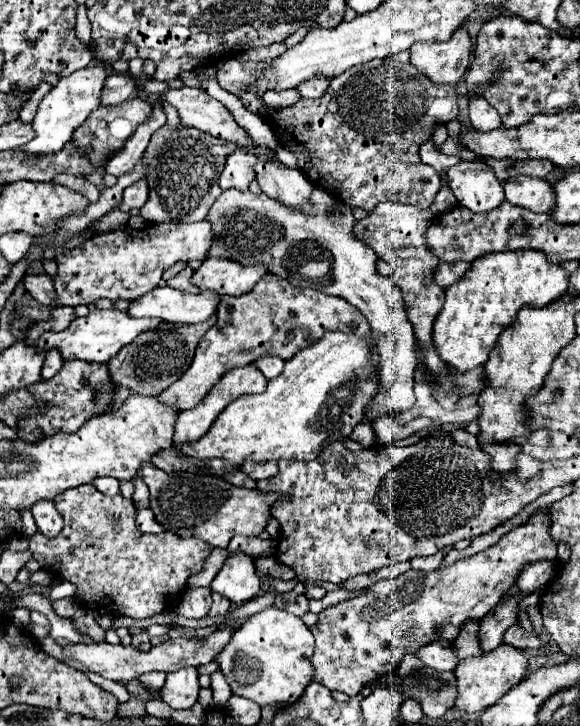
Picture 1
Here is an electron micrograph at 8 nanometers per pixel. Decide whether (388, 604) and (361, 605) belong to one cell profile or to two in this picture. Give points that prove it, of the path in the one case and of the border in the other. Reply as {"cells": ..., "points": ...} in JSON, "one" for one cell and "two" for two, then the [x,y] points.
{"cells":"one","points":[[361,603]]}

